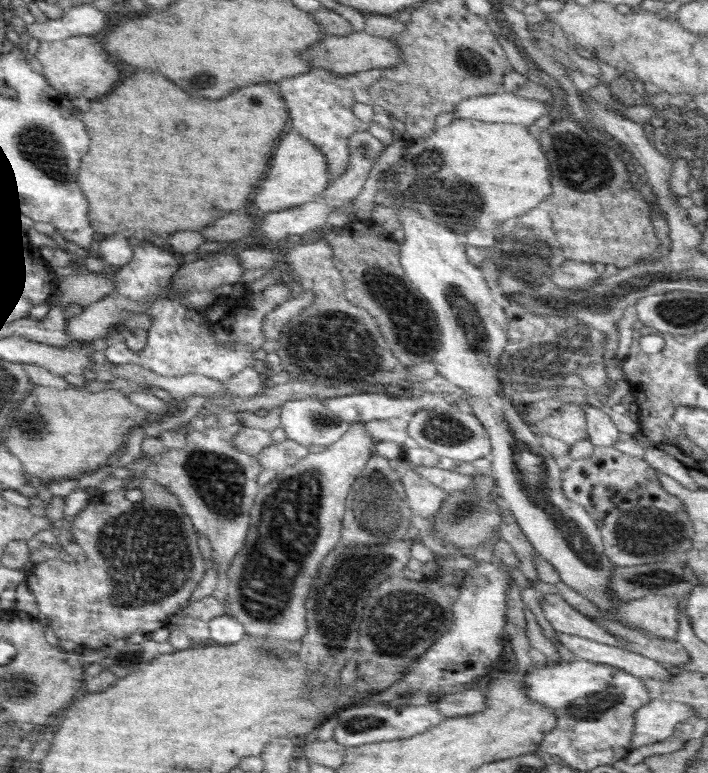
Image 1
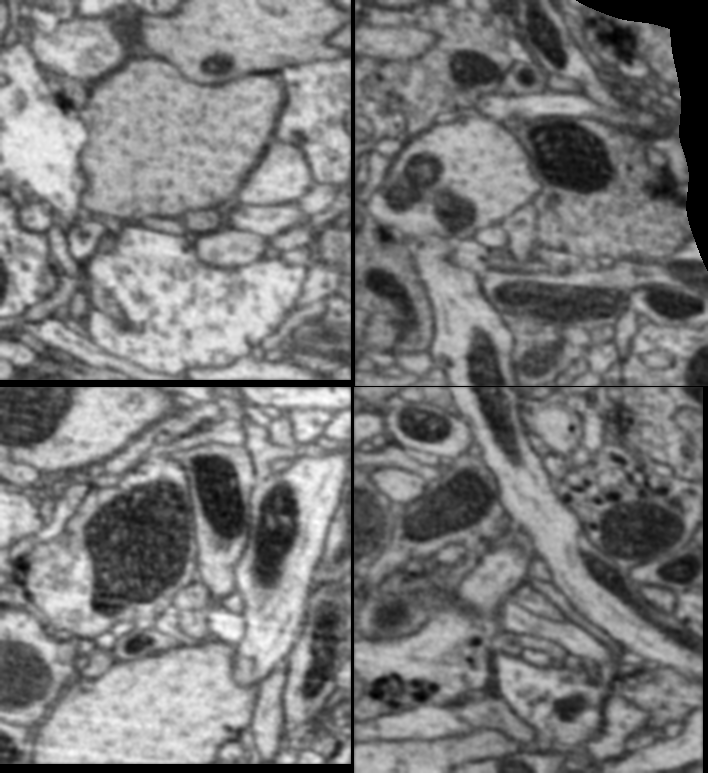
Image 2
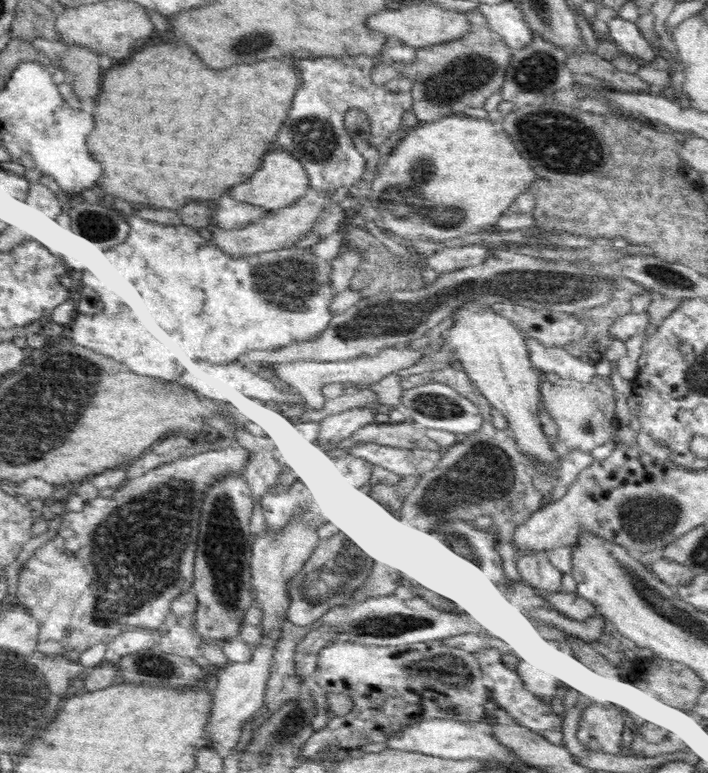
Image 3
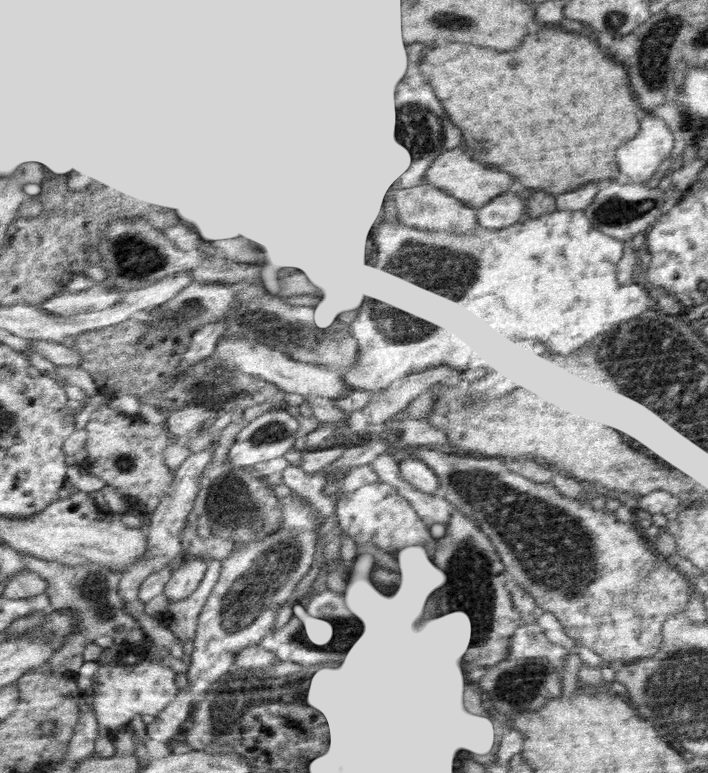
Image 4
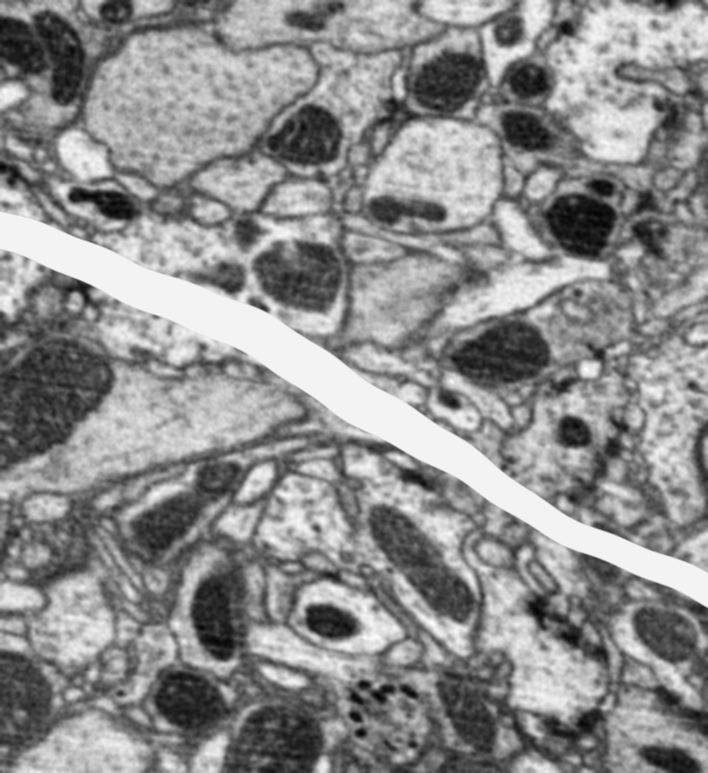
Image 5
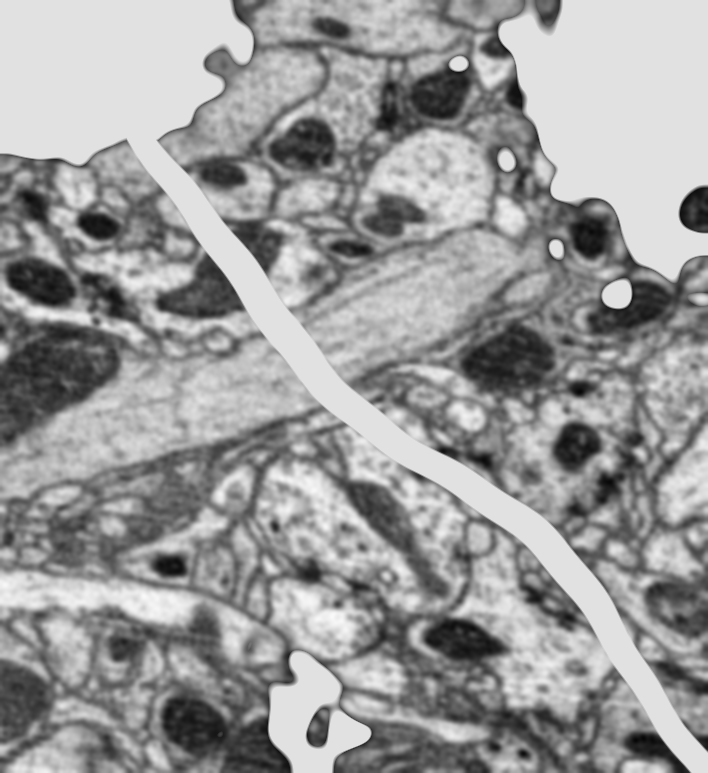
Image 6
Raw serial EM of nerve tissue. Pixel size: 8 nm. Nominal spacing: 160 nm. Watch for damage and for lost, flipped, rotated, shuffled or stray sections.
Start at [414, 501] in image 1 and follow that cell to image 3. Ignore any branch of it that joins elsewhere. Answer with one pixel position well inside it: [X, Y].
[406, 463]

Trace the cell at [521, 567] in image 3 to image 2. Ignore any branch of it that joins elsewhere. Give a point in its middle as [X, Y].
[525, 595]

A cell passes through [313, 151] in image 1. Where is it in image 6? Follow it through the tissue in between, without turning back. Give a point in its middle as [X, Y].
[234, 191]

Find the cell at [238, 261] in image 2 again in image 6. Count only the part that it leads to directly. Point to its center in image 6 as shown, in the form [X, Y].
[298, 197]

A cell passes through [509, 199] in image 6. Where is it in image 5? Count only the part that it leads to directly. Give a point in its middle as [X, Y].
[514, 224]

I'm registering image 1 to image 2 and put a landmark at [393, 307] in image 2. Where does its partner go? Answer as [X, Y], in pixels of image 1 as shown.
[393, 308]

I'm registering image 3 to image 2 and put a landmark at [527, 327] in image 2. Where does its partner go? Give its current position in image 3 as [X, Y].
[538, 314]

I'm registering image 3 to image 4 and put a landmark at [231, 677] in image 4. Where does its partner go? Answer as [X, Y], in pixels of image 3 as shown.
[456, 662]

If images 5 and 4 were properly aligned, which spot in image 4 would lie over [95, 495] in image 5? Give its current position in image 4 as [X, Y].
[598, 495]

